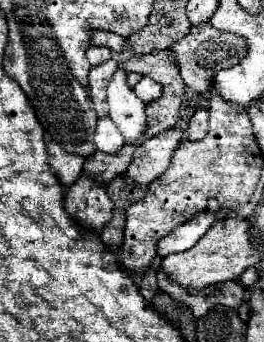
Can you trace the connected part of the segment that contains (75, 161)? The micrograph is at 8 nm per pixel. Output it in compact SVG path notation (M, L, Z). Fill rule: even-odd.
M52 141L48 145L48 163L50 163L50 169L56 173L58 181L62 183L62 189L66 193L68 187L82 175L84 159L78 155L66 153L56 141Z

